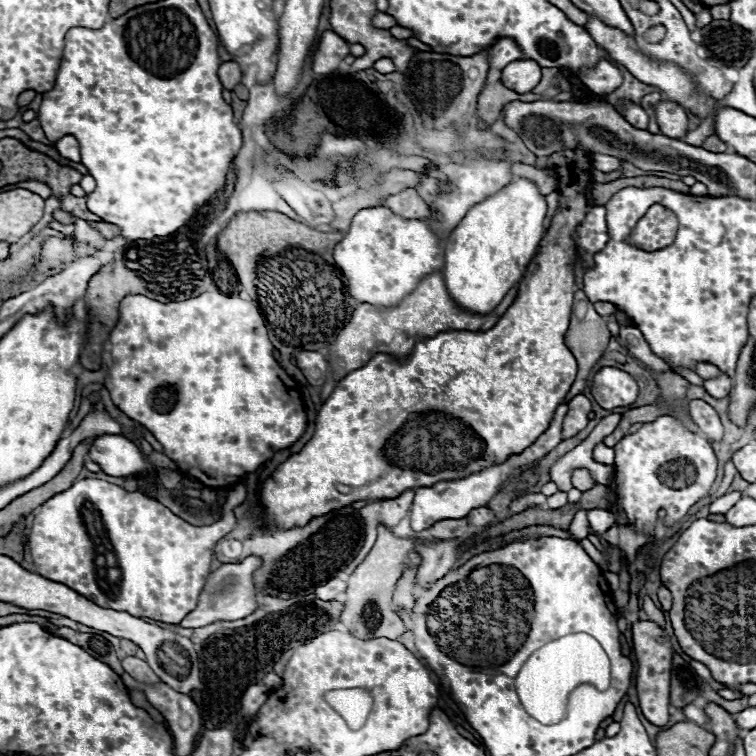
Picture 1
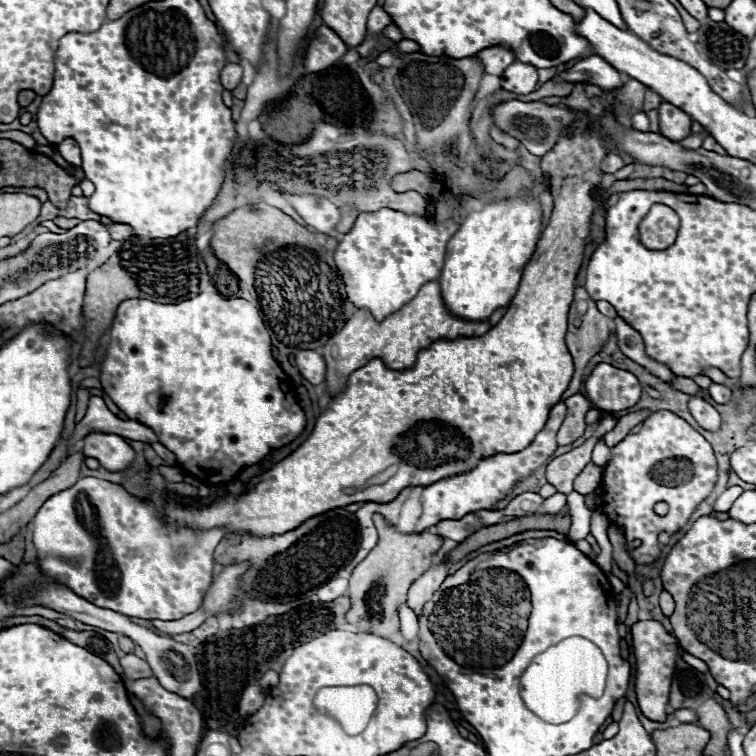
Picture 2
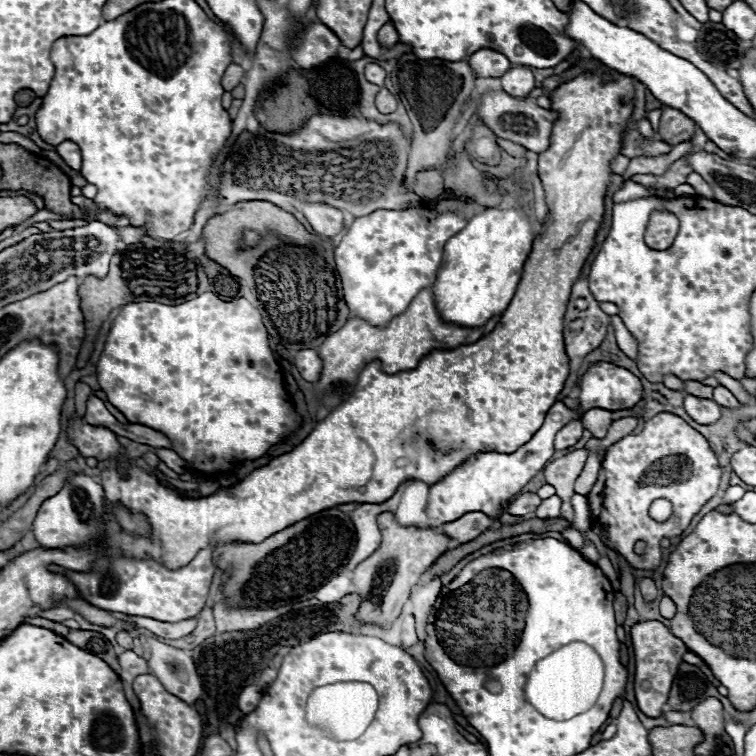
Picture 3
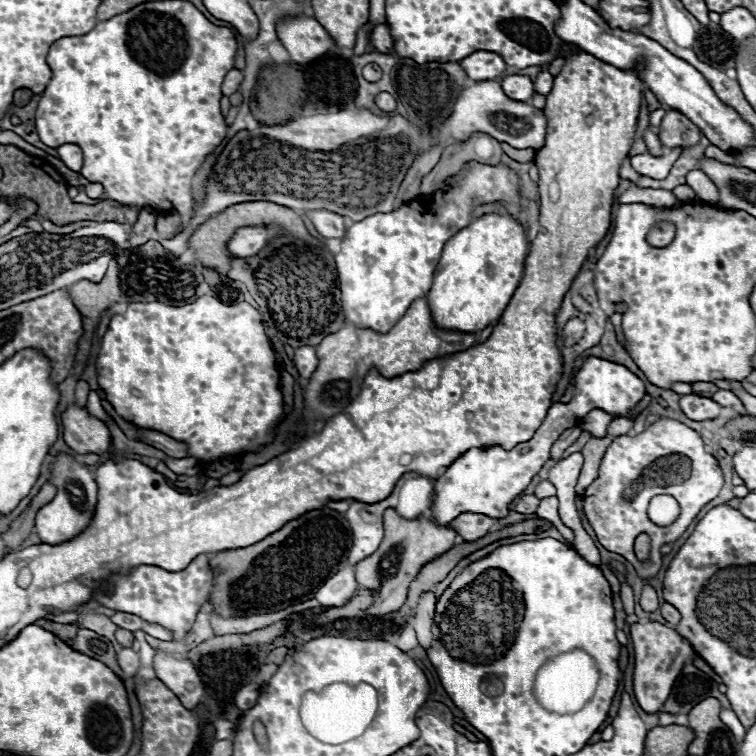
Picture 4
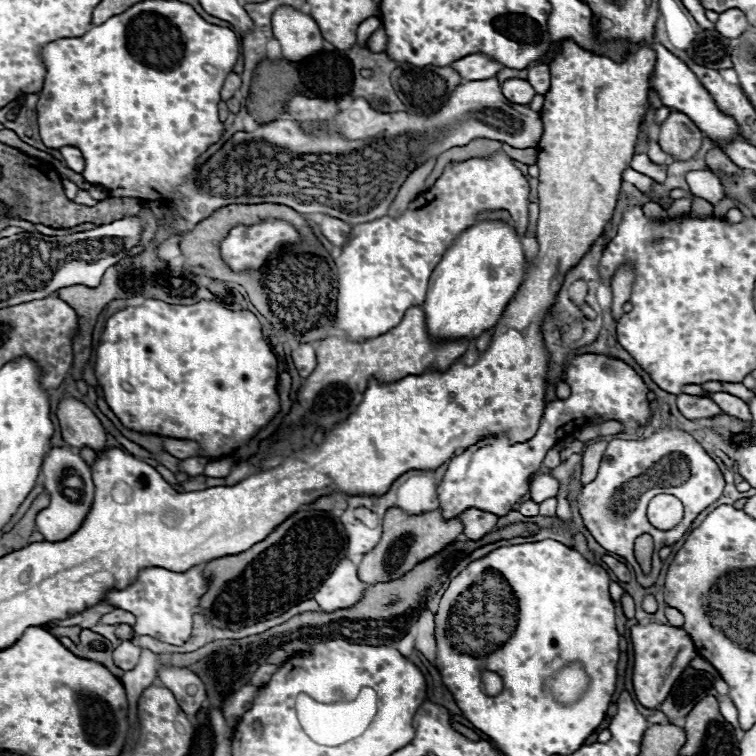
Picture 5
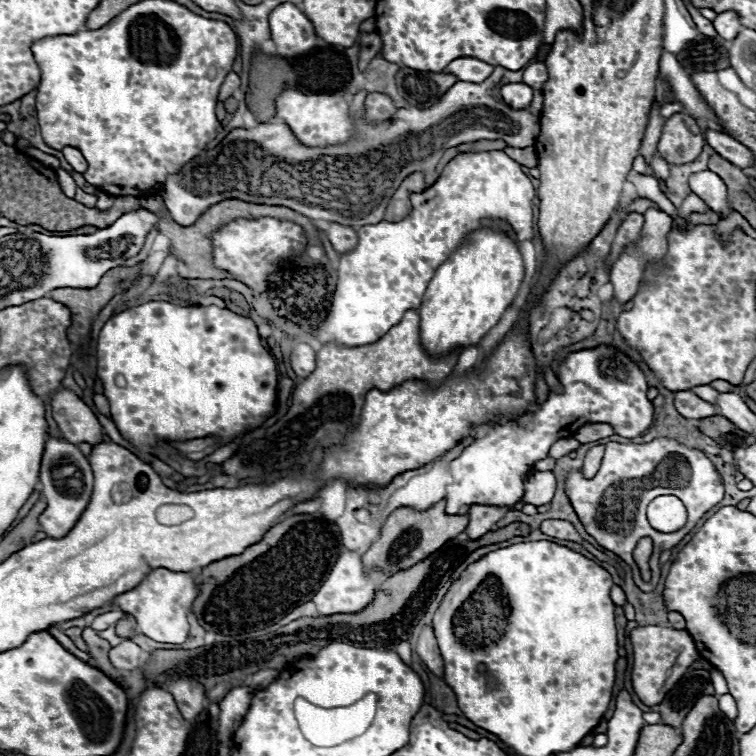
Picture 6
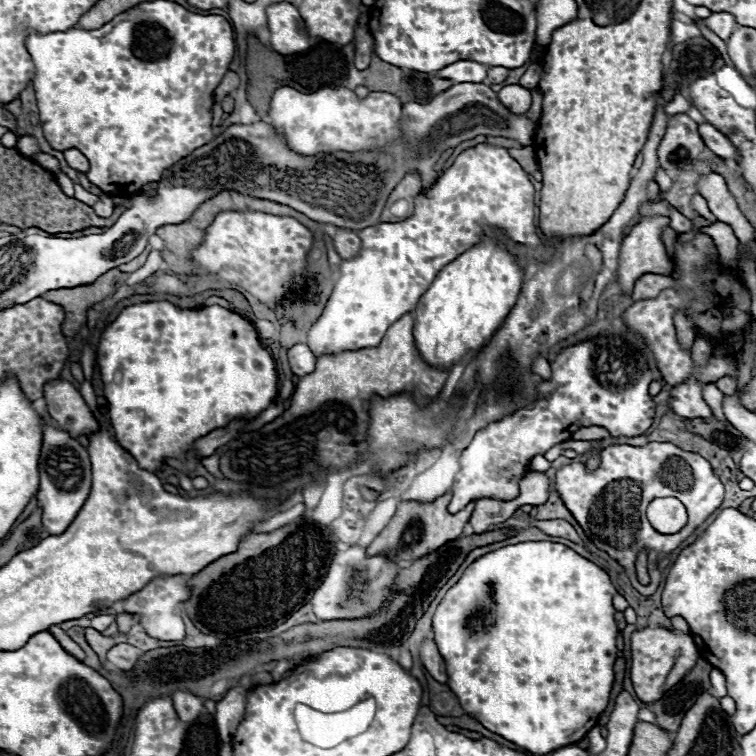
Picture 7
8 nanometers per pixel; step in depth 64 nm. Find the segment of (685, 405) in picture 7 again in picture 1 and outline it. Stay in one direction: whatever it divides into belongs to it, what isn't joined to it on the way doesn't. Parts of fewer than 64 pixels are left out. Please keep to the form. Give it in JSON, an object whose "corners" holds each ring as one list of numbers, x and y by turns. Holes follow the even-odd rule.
{"corners":[[690,400,690,416,708,440,720,440,722,438,724,430,722,430,720,418,710,404,706,404,704,400]]}

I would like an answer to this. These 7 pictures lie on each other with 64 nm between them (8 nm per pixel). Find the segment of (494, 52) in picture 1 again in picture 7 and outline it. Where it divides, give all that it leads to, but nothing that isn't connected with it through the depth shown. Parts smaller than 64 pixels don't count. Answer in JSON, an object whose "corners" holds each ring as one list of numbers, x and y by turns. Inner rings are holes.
{"corners":[[458,60,442,70,436,72,436,76,452,80,452,82,460,82,460,80,468,80,468,82,480,82,486,78,488,66,484,64,476,64,472,60]]}

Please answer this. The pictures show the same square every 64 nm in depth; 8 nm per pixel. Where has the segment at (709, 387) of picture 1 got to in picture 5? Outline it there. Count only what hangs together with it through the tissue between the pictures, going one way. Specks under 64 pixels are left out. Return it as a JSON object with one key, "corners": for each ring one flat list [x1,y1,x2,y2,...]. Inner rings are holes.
{"corners":[[714,392,712,394,712,400,722,408,724,414,728,416,734,416,742,422,752,422,752,414,750,414,750,408,744,400,728,394,728,392]]}

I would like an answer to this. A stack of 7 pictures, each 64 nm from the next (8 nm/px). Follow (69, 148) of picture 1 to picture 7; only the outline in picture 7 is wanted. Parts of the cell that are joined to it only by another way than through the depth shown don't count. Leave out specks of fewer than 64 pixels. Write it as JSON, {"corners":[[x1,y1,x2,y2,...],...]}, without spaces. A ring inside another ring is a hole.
{"corners":[[70,148,70,150,64,150,64,158,68,162,70,168,74,168,76,172,88,172,90,170,90,164,88,164,88,158,78,152,76,148]]}

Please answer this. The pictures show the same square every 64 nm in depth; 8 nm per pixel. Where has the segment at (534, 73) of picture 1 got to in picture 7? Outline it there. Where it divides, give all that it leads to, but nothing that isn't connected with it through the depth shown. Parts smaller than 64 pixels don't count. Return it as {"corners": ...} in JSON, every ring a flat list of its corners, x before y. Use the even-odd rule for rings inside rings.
{"corners":[[510,84,510,86,504,86,500,92,498,92,498,100,504,108,508,108,512,114,526,114,528,108,530,108,530,90,518,86,518,84]]}

